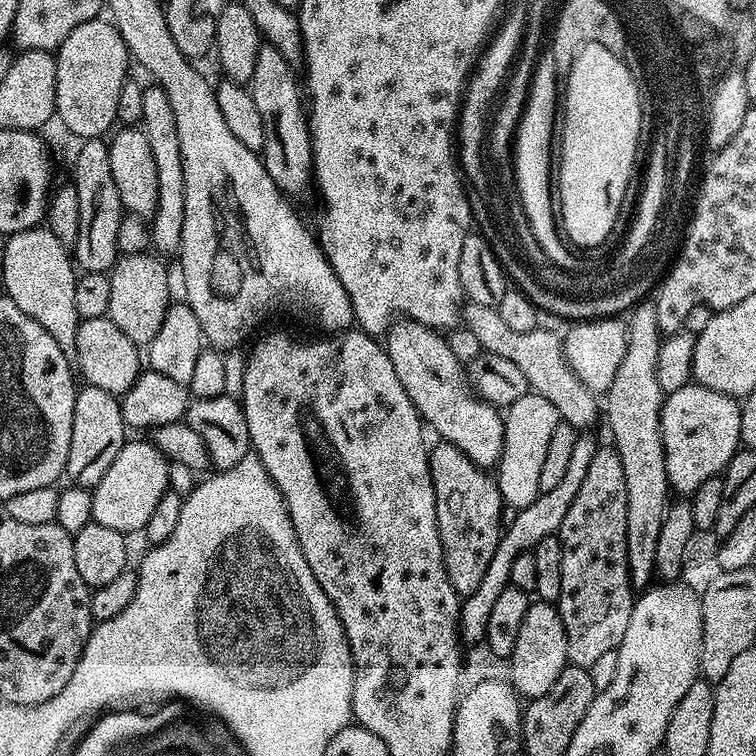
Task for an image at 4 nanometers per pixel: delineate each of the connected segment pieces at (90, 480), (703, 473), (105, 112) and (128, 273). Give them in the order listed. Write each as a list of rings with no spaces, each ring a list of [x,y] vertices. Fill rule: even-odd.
[[[84,386],[77,391],[76,401],[74,402],[74,426],[70,434],[70,454],[68,455],[68,466],[66,476],[75,487],[87,488],[89,490],[95,488],[98,482],[102,482],[102,474],[106,474],[106,470],[110,470],[114,458],[118,458],[118,450],[122,450],[122,446],[126,442],[126,425],[122,418],[122,410],[120,409],[120,400],[114,394],[106,394],[106,390],[98,390],[98,386]]]
[[[690,382],[682,386],[682,390],[674,390],[665,395],[664,405],[660,411],[660,429],[666,450],[666,474],[673,493],[691,494],[698,490],[698,486],[702,486],[702,482],[723,473],[741,447],[739,421],[740,406],[733,397],[722,394],[718,390],[710,390],[701,384]]]
[[[97,18],[74,26],[70,34],[55,49],[58,82],[56,83],[56,116],[64,123],[64,128],[81,141],[94,140],[105,135],[111,124],[117,123],[118,94],[129,79],[128,47],[108,18]]]
[[[151,251],[130,256],[120,256],[110,269],[110,310],[108,319],[126,334],[137,346],[146,346],[158,334],[166,310],[173,299],[168,285],[168,268],[159,255]],[[172,296],[172,297],[171,297]]]

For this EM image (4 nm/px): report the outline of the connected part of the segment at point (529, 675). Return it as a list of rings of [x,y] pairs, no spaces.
[[[532,602],[526,610],[526,618],[522,618],[522,627],[518,629],[518,642],[510,657],[512,676],[510,683],[521,697],[537,700],[546,694],[558,674],[568,664],[566,654],[566,630],[562,626],[559,607],[552,602]]]

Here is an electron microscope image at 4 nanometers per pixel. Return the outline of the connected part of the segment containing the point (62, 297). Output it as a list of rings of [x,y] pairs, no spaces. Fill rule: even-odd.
[[[46,226],[13,232],[4,244],[4,288],[8,299],[30,314],[62,350],[68,361],[76,359],[76,335],[81,319],[74,310],[74,286],[78,275],[69,249]]]

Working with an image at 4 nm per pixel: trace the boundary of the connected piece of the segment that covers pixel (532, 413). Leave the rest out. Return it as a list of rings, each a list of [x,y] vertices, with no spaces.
[[[529,390],[518,402],[514,402],[503,413],[504,445],[500,462],[494,469],[494,479],[500,488],[505,505],[509,509],[519,510],[530,506],[540,497],[539,478],[542,475],[542,465],[546,458],[546,449],[550,437],[554,435],[554,426],[562,421],[554,402],[546,402],[546,398],[537,392]]]

